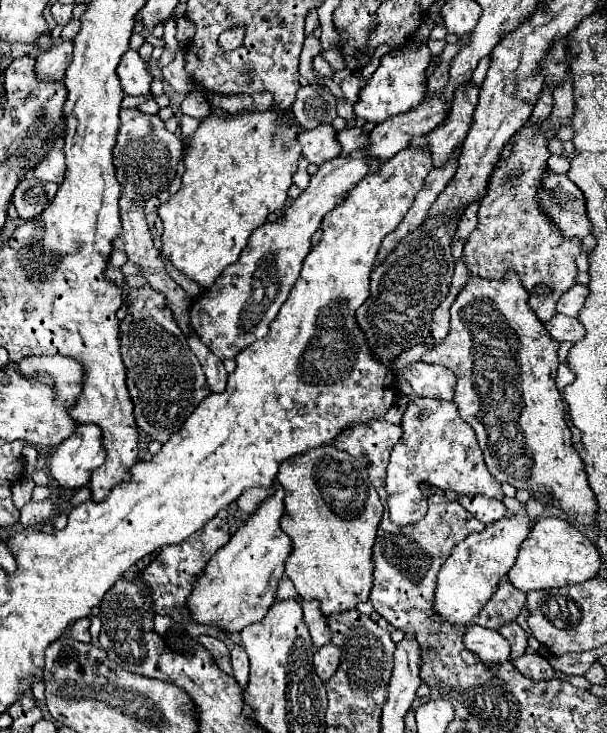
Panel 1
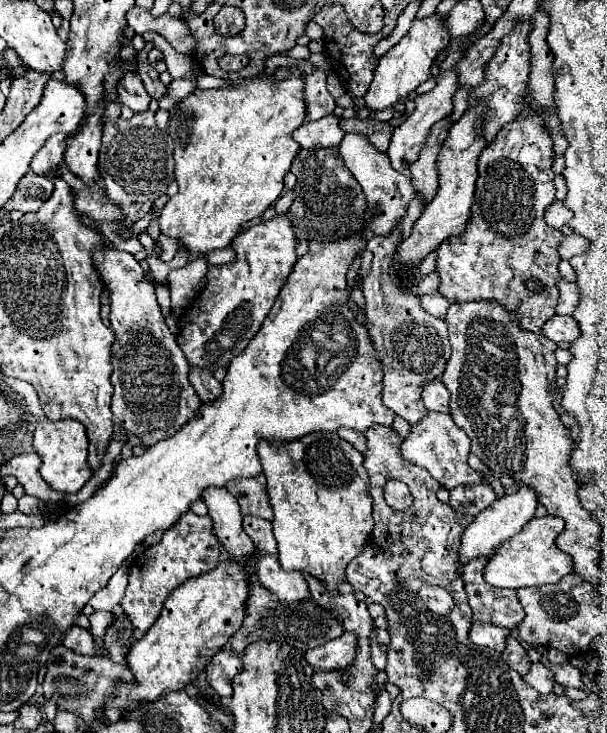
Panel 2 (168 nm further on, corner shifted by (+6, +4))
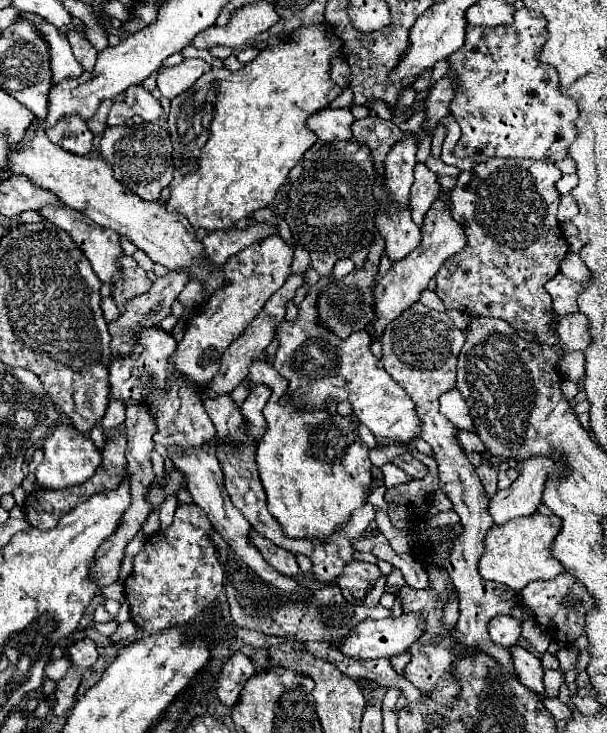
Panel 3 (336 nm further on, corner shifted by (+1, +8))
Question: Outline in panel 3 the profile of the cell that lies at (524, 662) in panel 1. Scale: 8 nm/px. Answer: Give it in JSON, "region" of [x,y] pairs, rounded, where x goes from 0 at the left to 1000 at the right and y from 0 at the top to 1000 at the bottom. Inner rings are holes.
{"region":[[[901,913],[898,915],[898,924],[895,924],[895,932],[898,932],[898,948],[901,951],[921,951],[921,940],[928,935],[928,918],[924,915],[911,915],[911,913]]]}

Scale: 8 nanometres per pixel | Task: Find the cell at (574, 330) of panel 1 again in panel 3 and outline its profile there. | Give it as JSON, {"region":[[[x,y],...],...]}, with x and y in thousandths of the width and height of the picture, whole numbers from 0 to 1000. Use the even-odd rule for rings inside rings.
{"region":[[[947,427],[944,432],[928,432],[921,438],[921,471],[928,479],[964,479],[974,471],[970,438],[960,427]]]}

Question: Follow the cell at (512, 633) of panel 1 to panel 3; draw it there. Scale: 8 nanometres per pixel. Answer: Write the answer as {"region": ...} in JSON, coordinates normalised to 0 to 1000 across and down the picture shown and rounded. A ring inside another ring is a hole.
{"region":[[[855,880],[842,883],[842,894],[845,894],[845,905],[848,905],[848,913],[852,913],[855,929],[858,929],[868,940],[875,940],[875,943],[881,943],[885,948],[898,951],[891,902],[888,902],[878,891],[865,888],[865,885],[855,883]]]}

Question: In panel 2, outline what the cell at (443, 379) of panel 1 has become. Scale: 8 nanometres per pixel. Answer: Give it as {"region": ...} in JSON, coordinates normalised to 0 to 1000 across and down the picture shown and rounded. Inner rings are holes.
{"region":[[[715,517],[715,520],[699,520],[699,528],[695,528],[695,547],[702,553],[702,558],[708,561],[741,561],[738,558],[738,544],[741,544],[741,536],[738,531],[731,528],[731,523],[725,517]]]}

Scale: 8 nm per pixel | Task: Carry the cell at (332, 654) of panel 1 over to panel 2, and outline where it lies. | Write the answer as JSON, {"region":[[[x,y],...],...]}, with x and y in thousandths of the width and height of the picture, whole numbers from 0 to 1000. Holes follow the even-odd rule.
{"region":[[[563,864],[563,869],[547,872],[527,883],[504,888],[504,902],[517,913],[547,915],[563,913],[580,905],[586,894],[586,866],[583,864]]]}

